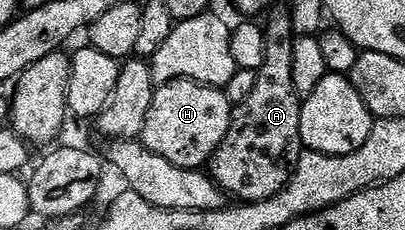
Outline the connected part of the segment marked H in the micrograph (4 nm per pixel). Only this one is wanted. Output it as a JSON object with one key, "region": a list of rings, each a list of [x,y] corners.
{"region":[[[177,78],[155,89],[140,140],[156,156],[164,156],[164,160],[185,170],[196,170],[209,163],[228,136],[231,113],[232,103],[225,89]]]}

